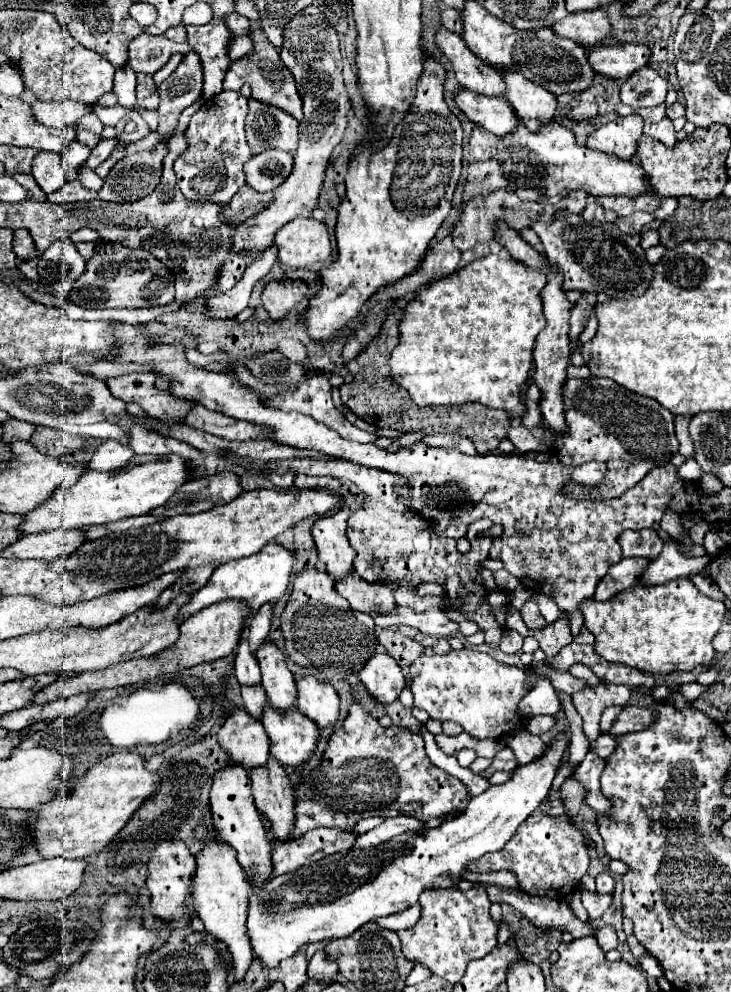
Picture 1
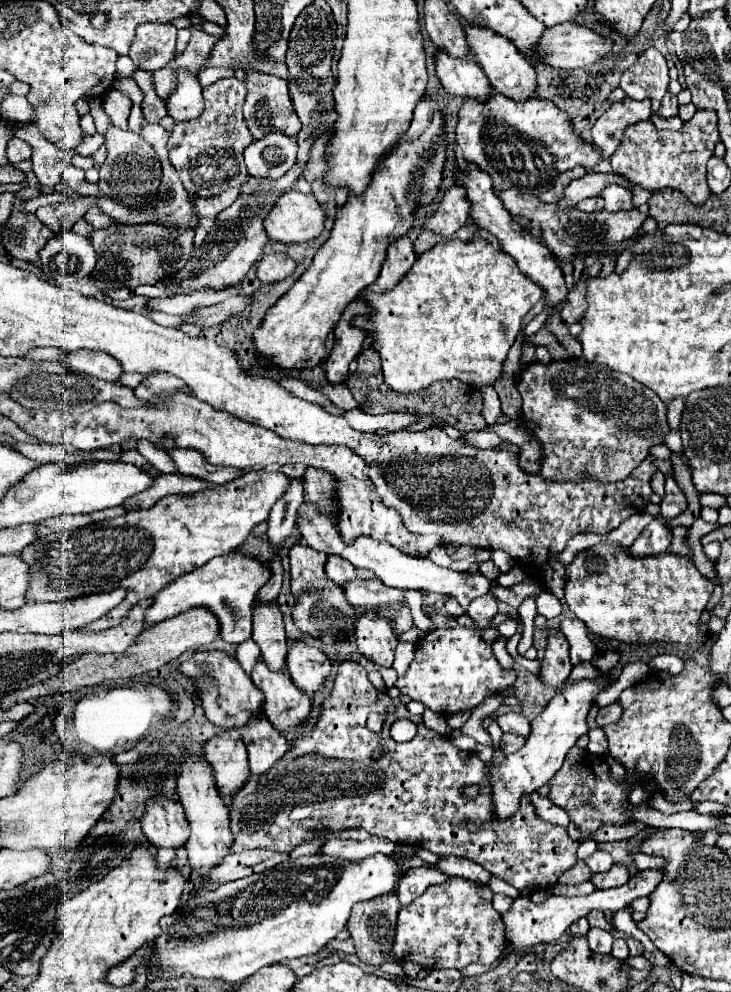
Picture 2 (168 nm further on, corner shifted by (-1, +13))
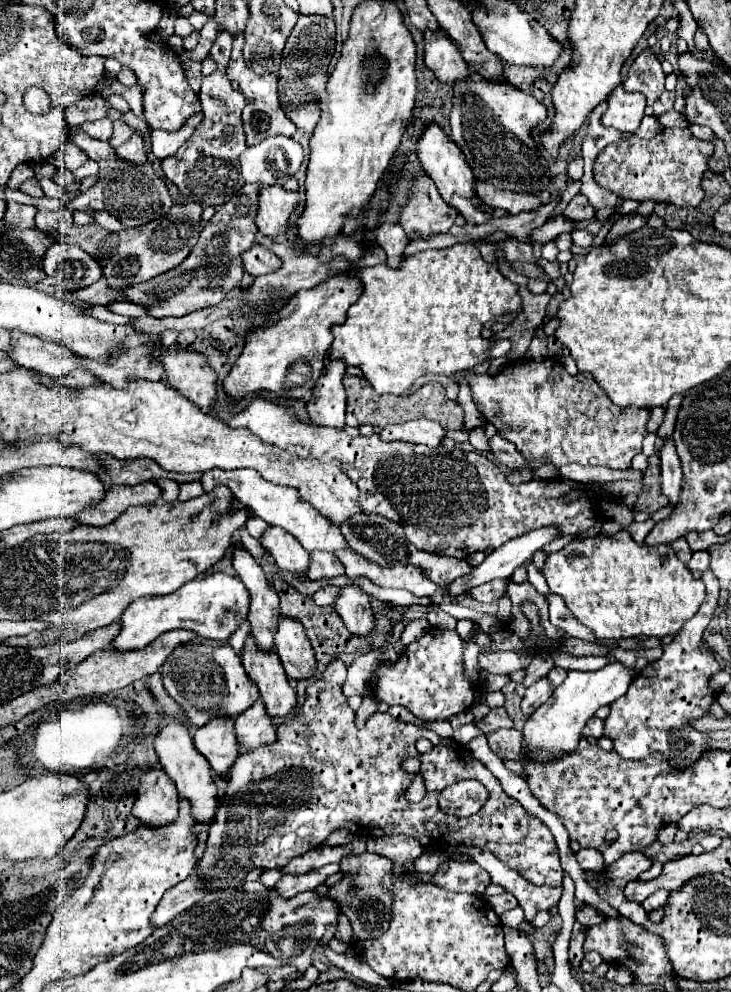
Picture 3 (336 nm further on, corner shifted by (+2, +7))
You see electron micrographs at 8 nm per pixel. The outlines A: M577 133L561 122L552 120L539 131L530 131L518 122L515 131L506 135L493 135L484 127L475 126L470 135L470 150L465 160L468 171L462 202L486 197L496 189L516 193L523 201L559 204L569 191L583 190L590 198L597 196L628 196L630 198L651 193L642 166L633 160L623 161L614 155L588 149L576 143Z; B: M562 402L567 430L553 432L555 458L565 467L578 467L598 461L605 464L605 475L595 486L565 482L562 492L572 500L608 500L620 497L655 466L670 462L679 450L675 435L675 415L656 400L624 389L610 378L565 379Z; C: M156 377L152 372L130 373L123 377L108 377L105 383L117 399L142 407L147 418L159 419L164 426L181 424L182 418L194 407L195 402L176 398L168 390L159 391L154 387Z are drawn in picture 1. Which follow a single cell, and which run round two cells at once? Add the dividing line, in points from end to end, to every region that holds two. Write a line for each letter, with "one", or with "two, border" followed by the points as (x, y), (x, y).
A: one
B: one
C: one

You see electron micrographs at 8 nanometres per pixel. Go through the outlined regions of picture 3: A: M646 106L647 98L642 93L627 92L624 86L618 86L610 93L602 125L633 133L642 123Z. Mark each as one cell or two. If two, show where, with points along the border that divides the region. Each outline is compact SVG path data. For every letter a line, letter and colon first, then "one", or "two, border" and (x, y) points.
A: one

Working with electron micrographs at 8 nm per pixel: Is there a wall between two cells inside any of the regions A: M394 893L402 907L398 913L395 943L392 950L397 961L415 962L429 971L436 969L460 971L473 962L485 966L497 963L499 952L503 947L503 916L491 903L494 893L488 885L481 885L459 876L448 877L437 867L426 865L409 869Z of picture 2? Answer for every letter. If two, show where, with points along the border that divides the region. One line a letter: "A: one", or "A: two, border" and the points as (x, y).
A: two, border (448, 878), (439, 885), (427, 887), (413, 901), (402, 907)

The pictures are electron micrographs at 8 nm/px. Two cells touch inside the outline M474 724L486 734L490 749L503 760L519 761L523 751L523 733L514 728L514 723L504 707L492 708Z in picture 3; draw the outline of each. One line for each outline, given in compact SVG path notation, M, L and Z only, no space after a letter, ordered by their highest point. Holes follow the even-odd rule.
M504 707L492 708L487 713L481 720L473 720L483 734L488 735L489 732L495 732L501 728L510 729L514 727L514 723Z
M501 728L487 735L490 749L503 760L519 761L523 751L523 733L516 728Z

